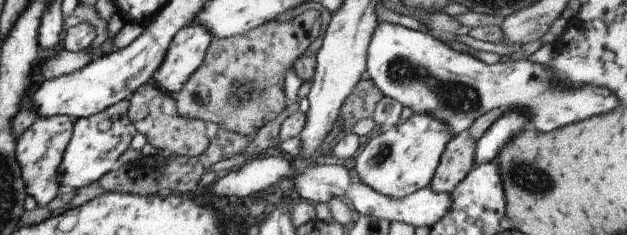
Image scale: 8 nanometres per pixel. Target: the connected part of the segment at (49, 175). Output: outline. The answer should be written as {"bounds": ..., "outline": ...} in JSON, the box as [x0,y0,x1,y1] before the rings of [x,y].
{"bounds":[16,115,74,206],"outline":[[[68,115],[38,117],[20,136],[17,137],[16,158],[21,168],[25,191],[35,198],[38,206],[46,206],[58,194],[61,184],[58,169],[63,154],[73,133],[74,119]]]}

